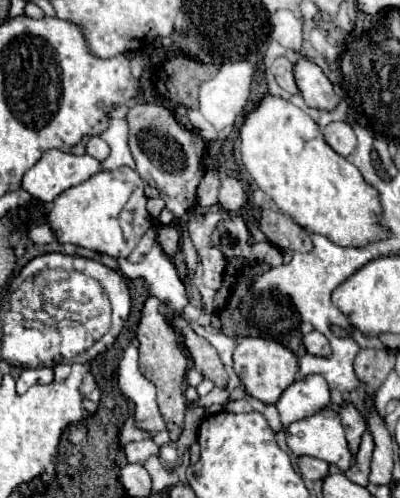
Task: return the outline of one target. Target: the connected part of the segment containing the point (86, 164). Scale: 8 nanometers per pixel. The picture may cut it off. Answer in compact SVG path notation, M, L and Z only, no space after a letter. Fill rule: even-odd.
M49 149L41 155L35 167L23 177L23 189L41 201L53 201L65 189L83 183L91 175L99 173L101 165L91 155L73 155L57 149Z

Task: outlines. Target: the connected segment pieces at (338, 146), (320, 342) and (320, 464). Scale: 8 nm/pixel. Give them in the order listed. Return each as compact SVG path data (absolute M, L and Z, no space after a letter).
M333 121L329 123L325 129L323 129L323 135L325 135L325 141L343 157L351 155L355 145L357 145L357 137L351 129L349 123L345 121Z
M311 331L303 337L303 345L307 349L307 353L311 355L321 355L321 357L329 357L331 353L331 347L329 347L329 341L325 339L325 335L321 335L319 331Z
M303 455L297 459L297 465L299 465L299 471L305 479L317 481L327 475L327 461L311 461L311 457Z

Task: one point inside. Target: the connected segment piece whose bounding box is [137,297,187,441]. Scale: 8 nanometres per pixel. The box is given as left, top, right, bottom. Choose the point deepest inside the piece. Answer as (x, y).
(160, 359)

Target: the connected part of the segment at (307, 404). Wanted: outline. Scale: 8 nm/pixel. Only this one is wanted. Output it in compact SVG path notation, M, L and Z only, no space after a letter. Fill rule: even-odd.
M307 375L289 385L275 407L279 409L283 427L289 427L289 423L321 411L329 403L329 385L325 379L321 375Z

